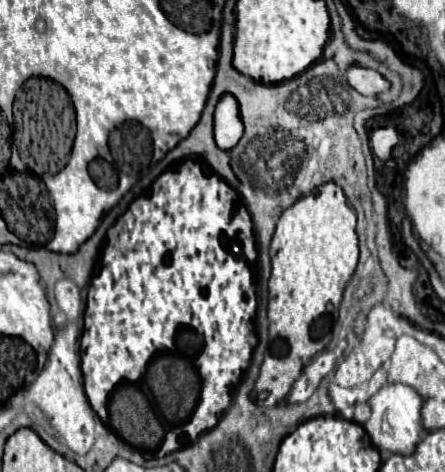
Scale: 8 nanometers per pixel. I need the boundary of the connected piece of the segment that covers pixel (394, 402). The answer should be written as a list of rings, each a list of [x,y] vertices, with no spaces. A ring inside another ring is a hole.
[[[386,383],[380,387],[366,403],[370,405],[370,419],[364,423],[366,433],[374,441],[374,446],[379,450],[386,450],[391,453],[410,455],[414,449],[414,443],[420,441],[422,435],[422,405],[424,397],[402,383]],[[403,442],[408,442],[408,449],[403,451]]]

